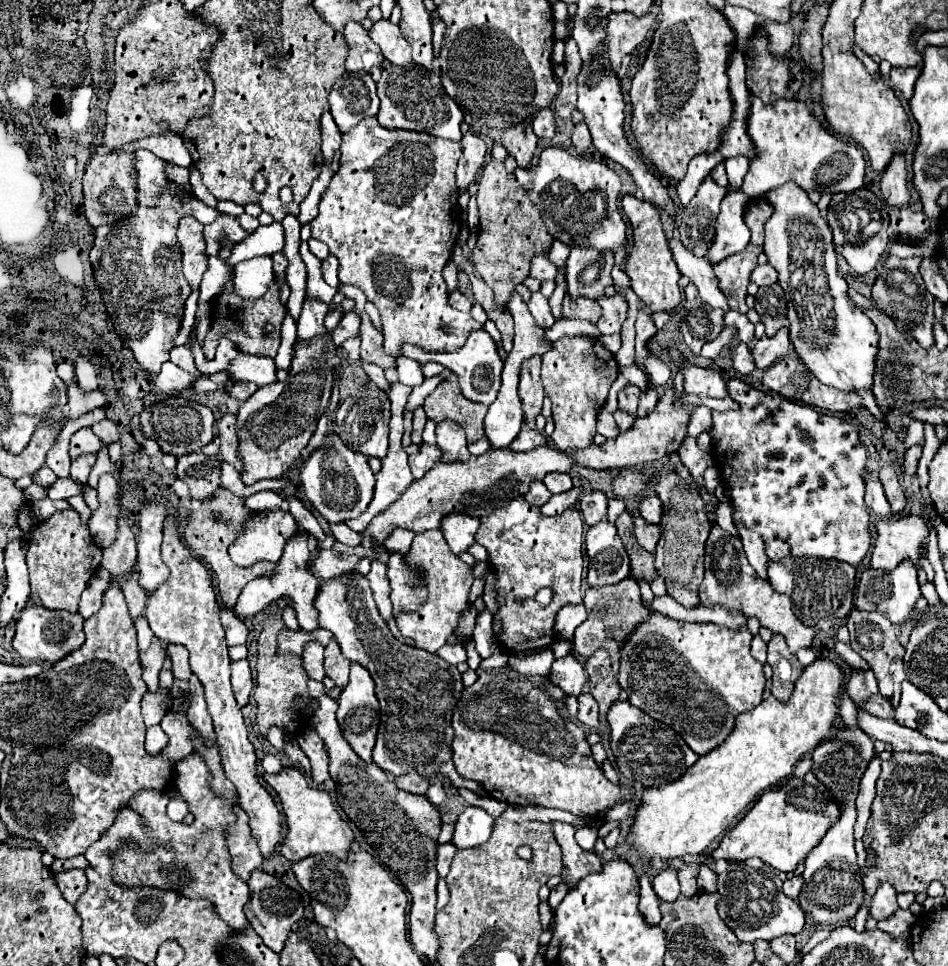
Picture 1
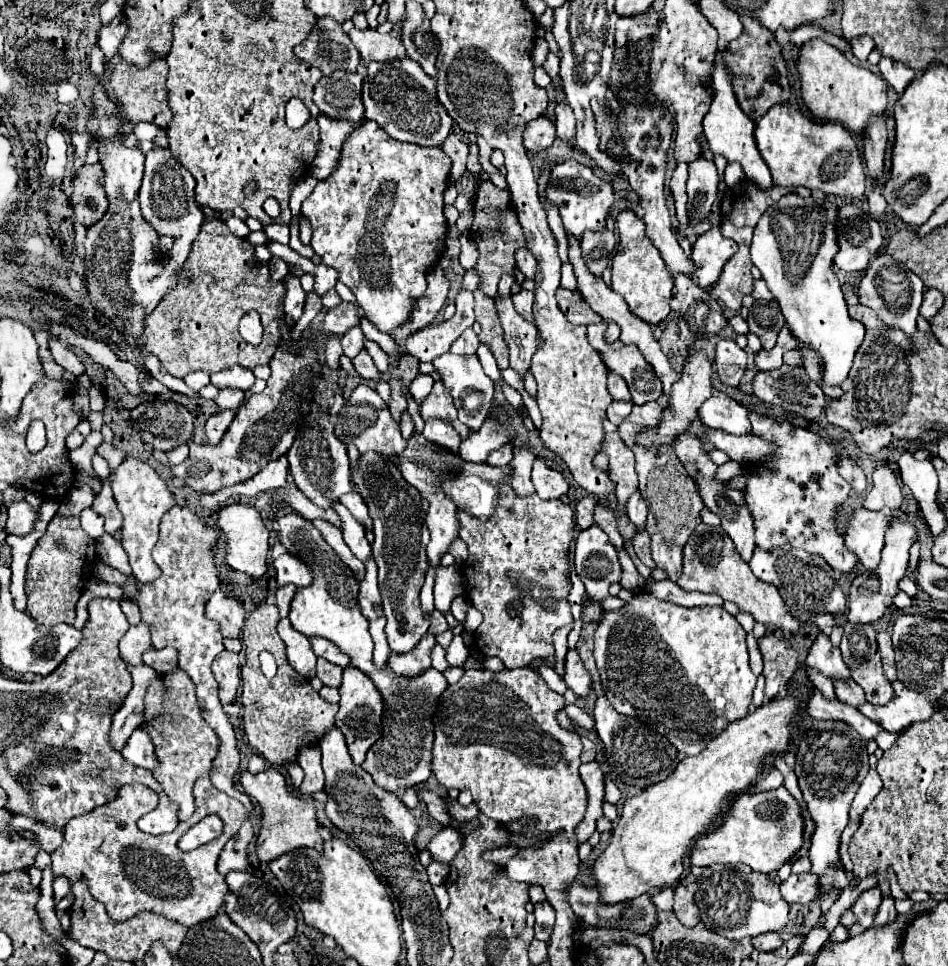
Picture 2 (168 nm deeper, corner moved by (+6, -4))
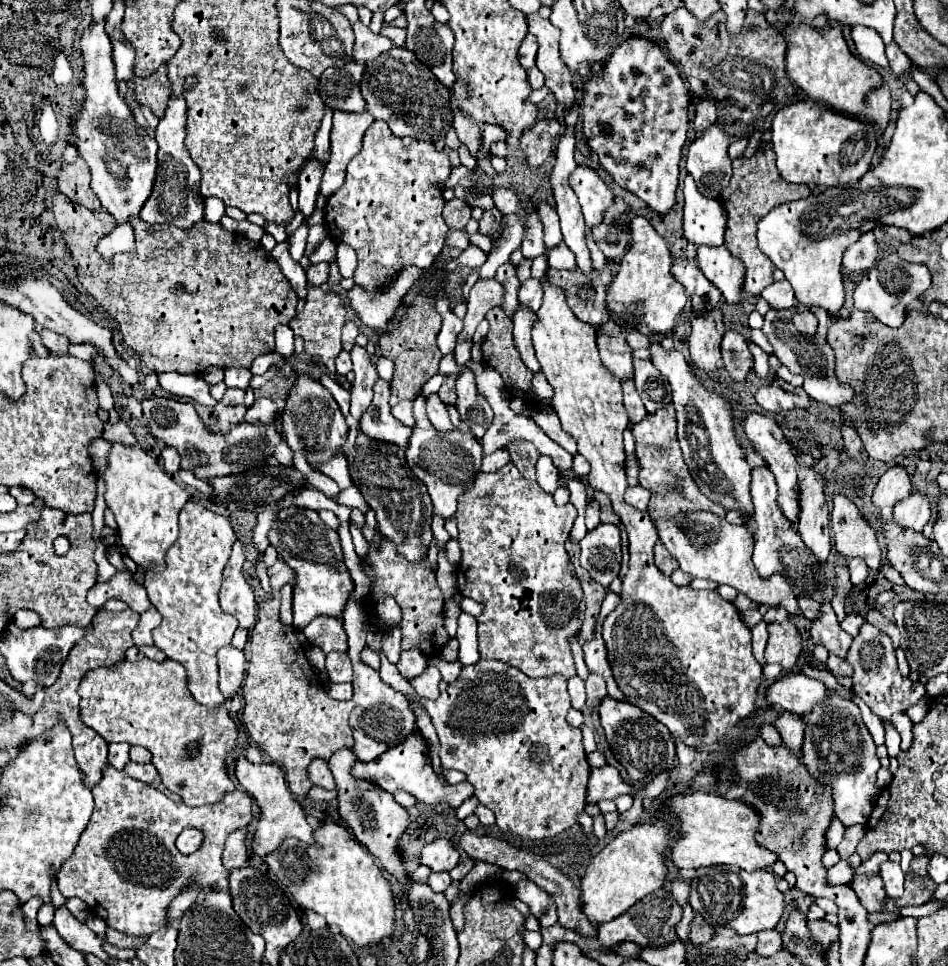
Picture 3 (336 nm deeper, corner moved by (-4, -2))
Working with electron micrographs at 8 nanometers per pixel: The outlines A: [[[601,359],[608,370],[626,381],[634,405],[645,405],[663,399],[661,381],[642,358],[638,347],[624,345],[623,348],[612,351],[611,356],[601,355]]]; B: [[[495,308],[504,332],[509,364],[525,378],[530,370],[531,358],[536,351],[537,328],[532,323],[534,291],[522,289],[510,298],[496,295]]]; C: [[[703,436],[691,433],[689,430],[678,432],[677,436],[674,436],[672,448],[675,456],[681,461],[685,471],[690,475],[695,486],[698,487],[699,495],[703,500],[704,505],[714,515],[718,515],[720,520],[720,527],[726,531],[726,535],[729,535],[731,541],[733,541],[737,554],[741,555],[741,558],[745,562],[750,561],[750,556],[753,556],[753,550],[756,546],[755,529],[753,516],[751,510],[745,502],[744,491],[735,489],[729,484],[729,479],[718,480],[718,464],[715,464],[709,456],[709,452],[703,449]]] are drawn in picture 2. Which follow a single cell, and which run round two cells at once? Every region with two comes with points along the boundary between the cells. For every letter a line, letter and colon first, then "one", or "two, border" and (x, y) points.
A: one
B: two, border (510, 297), (514, 309), (523, 318), (531, 322)
C: one

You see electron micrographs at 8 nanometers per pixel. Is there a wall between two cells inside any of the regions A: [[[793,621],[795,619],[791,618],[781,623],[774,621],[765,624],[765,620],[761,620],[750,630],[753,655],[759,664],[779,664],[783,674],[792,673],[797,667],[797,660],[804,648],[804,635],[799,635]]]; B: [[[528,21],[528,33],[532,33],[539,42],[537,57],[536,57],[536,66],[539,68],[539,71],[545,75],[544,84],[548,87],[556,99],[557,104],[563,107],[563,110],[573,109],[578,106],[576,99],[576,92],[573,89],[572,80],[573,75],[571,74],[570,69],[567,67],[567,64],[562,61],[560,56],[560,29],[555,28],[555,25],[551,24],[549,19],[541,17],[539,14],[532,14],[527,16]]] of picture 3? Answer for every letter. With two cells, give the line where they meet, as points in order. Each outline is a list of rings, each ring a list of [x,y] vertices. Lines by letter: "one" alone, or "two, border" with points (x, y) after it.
A: two, border (767, 624), (767, 639), (763, 651), (766, 662)
B: one

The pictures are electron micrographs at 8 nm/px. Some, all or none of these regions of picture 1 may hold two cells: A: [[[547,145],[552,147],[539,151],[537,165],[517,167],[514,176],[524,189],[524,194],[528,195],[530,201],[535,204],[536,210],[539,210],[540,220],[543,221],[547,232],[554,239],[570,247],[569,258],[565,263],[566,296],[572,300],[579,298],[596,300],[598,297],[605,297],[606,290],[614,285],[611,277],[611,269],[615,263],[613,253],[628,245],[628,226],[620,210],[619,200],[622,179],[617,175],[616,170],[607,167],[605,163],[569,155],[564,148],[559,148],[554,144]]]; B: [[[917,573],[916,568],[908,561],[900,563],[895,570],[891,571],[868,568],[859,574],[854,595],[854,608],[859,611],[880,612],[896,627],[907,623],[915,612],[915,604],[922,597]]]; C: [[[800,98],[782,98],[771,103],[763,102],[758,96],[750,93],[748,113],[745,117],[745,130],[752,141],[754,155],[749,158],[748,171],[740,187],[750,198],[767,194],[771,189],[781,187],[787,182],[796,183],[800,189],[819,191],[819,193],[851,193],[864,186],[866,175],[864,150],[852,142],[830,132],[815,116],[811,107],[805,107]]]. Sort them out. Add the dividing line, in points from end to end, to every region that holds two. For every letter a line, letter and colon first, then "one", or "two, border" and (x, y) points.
A: two, border (570, 248), (578, 244), (587, 244), (599, 250), (608, 250), (612, 254)
B: one
C: one

